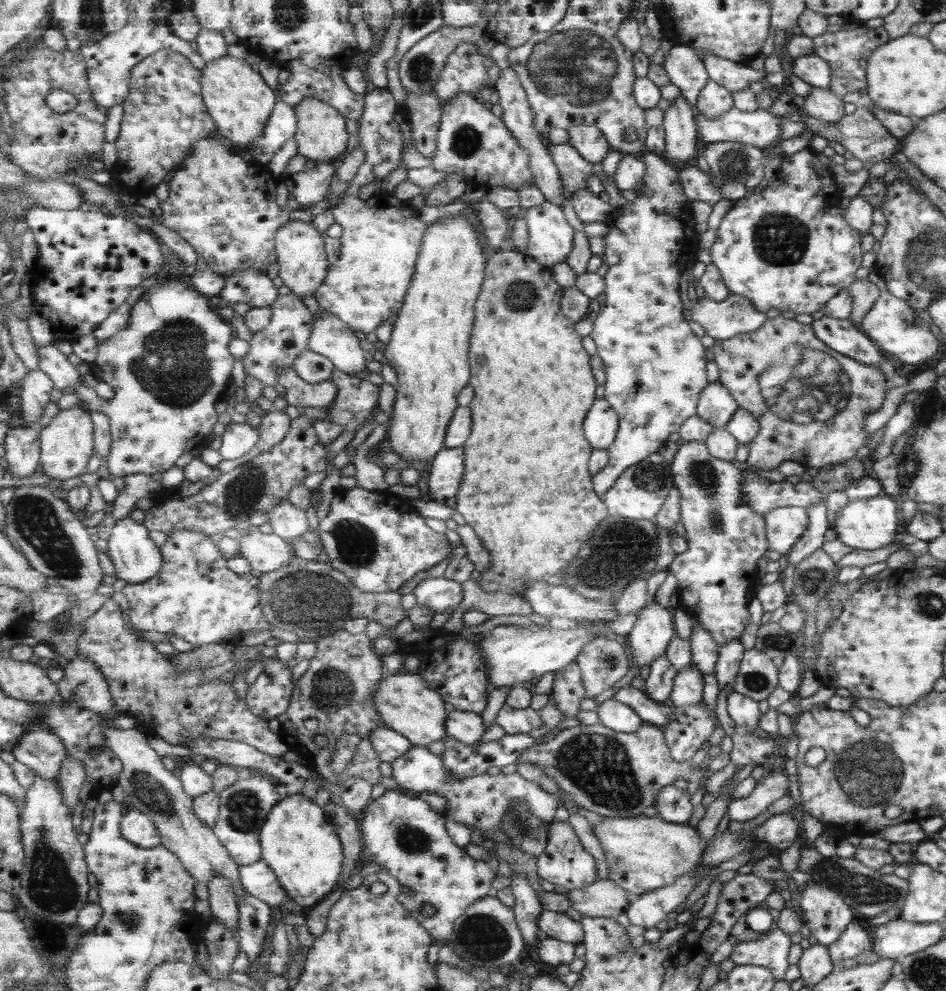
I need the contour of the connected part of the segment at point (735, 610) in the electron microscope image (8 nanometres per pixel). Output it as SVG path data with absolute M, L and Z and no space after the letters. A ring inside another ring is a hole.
M705 441L702 442L685 442L678 450L675 461L673 462L673 472L676 477L676 486L679 487L679 491L683 496L683 524L687 529L687 542L689 543L689 549L680 553L676 556L673 563L670 565L669 571L673 573L677 580L679 581L678 592L680 593L680 603L682 608L693 618L697 617L699 619L699 623L708 630L710 636L714 638L717 644L720 646L722 644L726 644L726 642L730 642L730 640L739 640L740 636L742 636L742 632L744 632L744 628L748 626L748 623L751 622L750 612L748 611L748 603L752 600L754 595L754 588L756 588L756 584L760 584L761 574L763 562L762 558L764 556L764 552L768 549L767 539L766 539L766 521L764 521L765 515L758 513L758 511L754 511L742 496L744 496L744 479L742 479L743 472L745 467L739 466L736 463L731 463L726 460L720 460L719 457L716 457L714 454L710 452L710 449L705 444Z

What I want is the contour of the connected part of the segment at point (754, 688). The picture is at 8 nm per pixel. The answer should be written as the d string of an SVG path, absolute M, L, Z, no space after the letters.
M755 648L746 650L734 682L734 690L757 701L766 700L774 688L779 686L778 670L772 657Z

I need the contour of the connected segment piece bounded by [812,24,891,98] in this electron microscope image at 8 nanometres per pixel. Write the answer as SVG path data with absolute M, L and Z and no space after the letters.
M864 24L856 29L841 29L832 33L820 34L812 39L814 43L814 52L819 58L822 58L831 69L831 82L829 89L837 96L844 98L850 91L860 91L867 94L867 61L872 51L880 45L886 44L891 38L886 29L882 27L868 28Z

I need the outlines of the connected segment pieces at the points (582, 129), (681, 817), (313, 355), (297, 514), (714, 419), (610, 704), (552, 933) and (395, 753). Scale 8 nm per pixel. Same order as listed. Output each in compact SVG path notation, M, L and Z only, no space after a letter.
M580 125L570 132L570 140L586 159L593 163L602 163L610 154L613 146L604 131L595 126Z
M670 784L662 788L659 794L655 803L657 816L670 823L684 825L691 823L696 807L692 804L692 798L688 792Z
M312 349L304 351L299 360L296 360L294 368L304 380L311 383L330 382L331 378L339 372L333 360Z
M290 499L280 502L270 512L270 523L273 526L273 532L286 541L302 538L310 530L306 508L294 504Z
M719 381L708 384L700 394L699 416L713 428L725 428L738 408L728 388Z
M616 698L608 699L596 710L602 723L620 732L638 732L645 723L644 717L632 705Z
M548 908L542 912L540 927L550 937L572 944L578 942L582 944L587 937L586 927L582 924L582 921L579 922L569 913L561 913Z
M386 726L373 733L372 742L385 762L394 764L402 756L408 755L416 746L408 736L398 730Z

